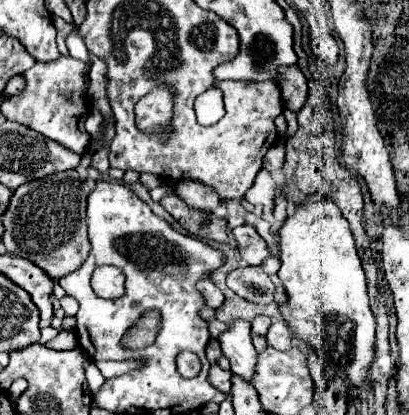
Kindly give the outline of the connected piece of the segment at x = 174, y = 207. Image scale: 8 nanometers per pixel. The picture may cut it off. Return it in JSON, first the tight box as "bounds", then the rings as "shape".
{"bounds":[160,193,230,243],"shape":[[[170,193],[166,197],[162,197],[160,205],[192,235],[200,237],[200,239],[214,239],[214,241],[222,241],[222,243],[228,243],[230,235],[226,233],[226,223],[218,217],[214,217],[212,213],[200,213],[200,211],[194,211],[190,207],[186,207],[186,203]]]}

